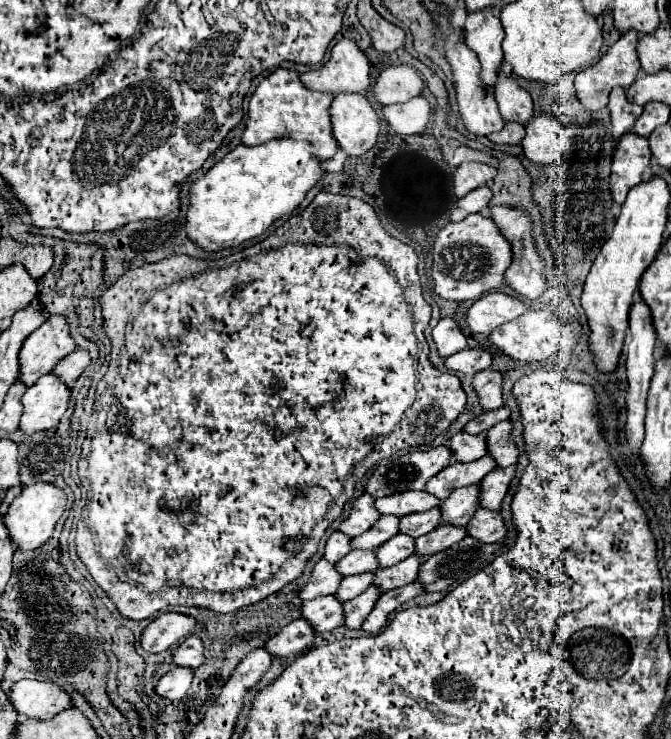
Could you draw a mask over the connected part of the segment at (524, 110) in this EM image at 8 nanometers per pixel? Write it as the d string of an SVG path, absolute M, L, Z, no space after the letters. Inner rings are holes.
M498 70L498 80L494 84L494 96L500 108L500 114L504 120L514 120L520 124L526 124L528 118L532 118L534 108L532 108L532 98L528 90L524 90L514 76L504 74Z

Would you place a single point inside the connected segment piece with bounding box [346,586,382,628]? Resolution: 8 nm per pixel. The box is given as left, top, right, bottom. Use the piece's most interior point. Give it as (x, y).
(357, 610)

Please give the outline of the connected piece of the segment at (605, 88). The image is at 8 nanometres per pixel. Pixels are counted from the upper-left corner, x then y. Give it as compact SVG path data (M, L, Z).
M634 30L624 32L620 36L620 40L616 44L612 44L608 48L608 52L594 66L588 66L576 74L576 94L578 94L578 100L582 102L582 106L586 110L598 112L600 108L604 108L608 104L608 94L614 86L630 88L630 82L634 82L634 78L640 70L640 62L638 62L638 54L636 54L636 42L638 42L638 32L634 32Z

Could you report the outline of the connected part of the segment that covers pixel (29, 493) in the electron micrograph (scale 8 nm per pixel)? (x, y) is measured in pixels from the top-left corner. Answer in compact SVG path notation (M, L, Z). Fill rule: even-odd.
M36 482L36 484L24 486L20 496L14 498L8 512L4 514L4 524L10 532L12 542L20 550L34 550L34 548L42 546L52 536L56 522L60 520L60 516L66 510L66 504L68 504L66 492L52 482Z

